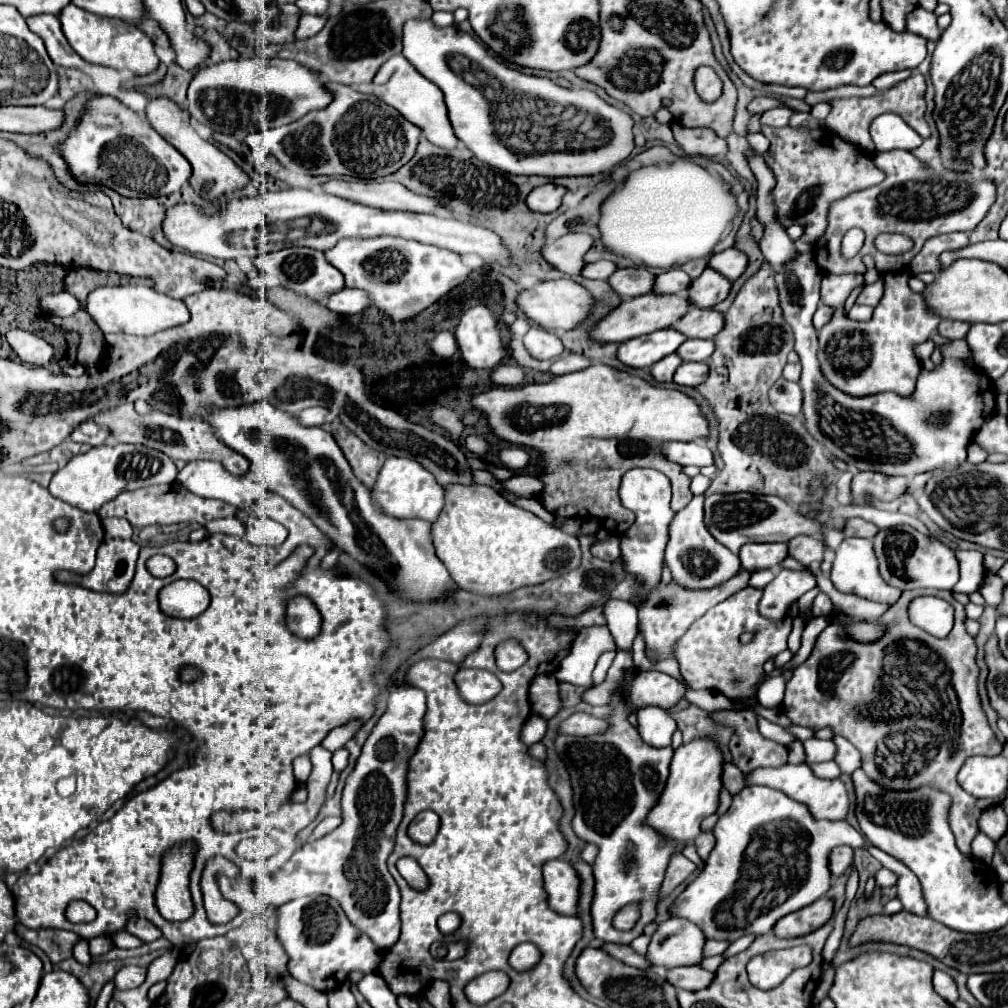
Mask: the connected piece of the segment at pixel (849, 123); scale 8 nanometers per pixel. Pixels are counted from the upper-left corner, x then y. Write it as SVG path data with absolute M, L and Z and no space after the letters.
M912 75L908 77L906 81L894 85L892 89L880 91L880 93L876 93L876 95L872 95L872 97L866 97L866 99L850 97L850 99L828 101L830 107L832 107L832 111L830 111L830 115L826 117L826 127L828 127L830 131L836 131L838 137L842 137L844 141L856 145L858 149L872 152L875 150L875 147L869 133L870 123L872 123L878 115L892 111L892 113L898 113L920 137L928 137L928 135L930 135L930 129L928 129L928 123L926 123L926 119L924 119L924 113L926 113L924 91L926 91L924 77L922 77L922 75Z

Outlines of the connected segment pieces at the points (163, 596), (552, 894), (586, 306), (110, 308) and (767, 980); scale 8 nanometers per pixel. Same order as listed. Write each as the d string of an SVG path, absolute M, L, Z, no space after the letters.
M180 579L166 585L160 595L160 609L168 617L192 619L204 613L210 605L210 593L192 579Z
M552 859L544 863L542 875L544 875L544 891L548 897L548 907L564 915L576 915L578 885L580 885L576 871L566 861Z
M556 279L556 281L538 281L534 287L524 289L518 293L516 297L516 305L520 307L520 311L534 323L538 323L544 329L572 329L576 327L580 321L586 319L586 315L590 313L594 299L588 295L588 291L580 285L576 285L570 279Z
M120 285L120 287L98 287L84 302L86 313L102 329L102 333L130 333L130 335L154 335L168 327L186 323L190 317L184 301L170 299L146 285Z
M807 945L800 949L784 949L784 951L770 951L752 957L748 963L748 979L758 989L772 989L780 985L794 969L804 967L812 961L812 950Z

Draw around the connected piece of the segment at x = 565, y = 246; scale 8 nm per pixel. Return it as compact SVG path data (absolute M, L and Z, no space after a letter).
M568 233L552 243L546 243L542 257L554 269L560 269L568 275L578 275L584 267L584 253L592 247L592 237L586 233Z

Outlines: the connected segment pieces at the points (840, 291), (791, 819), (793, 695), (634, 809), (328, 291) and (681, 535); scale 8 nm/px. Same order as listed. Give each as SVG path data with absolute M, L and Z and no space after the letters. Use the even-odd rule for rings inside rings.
M886 273L884 295L874 309L874 317L868 323L854 323L844 313L844 301L858 287L858 275L824 275L822 279L822 303L836 309L832 321L820 329L818 361L824 377L836 385L836 389L850 397L866 397L884 391L898 395L910 395L915 389L920 373L920 361L912 347L918 339L930 339L940 323L940 317L932 315L924 305L920 293L912 293L908 287L908 273Z
M764 785L744 787L740 793L736 793L730 809L718 819L714 827L714 837L716 845L710 851L708 861L704 863L696 879L692 879L688 887L674 899L674 903L670 905L670 915L684 917L694 925L700 925L702 933L708 939L718 941L736 941L748 933L770 933L780 917L796 909L802 909L804 905L810 905L822 895L826 895L826 891L830 889L828 853L832 847L864 845L862 835L846 821L820 823L812 817L812 813L808 813L806 805L800 805L792 801L792 797L788 797L786 793L780 793Z
M904 591L902 597L892 607L888 607L888 611L882 617L870 619L872 623L878 623L884 629L882 637L872 643L852 639L842 629L840 619L834 617L828 623L828 627L818 635L812 655L792 671L792 679L786 683L782 711L794 725L802 725L814 731L830 727L836 735L842 735L852 745L856 745L856 749L862 755L864 773L872 781L878 781L878 785L884 789L916 791L920 787L932 787L936 791L948 793L952 797L952 805L948 809L948 823L954 831L956 847L960 849L960 853L964 853L964 857L970 857L972 837L976 837L978 833L978 817L986 807L992 805L992 801L974 799L972 795L968 795L958 785L956 775L970 755L998 755L1002 743L998 743L998 739L994 737L992 729L988 727L986 715L980 707L976 687L978 667L974 661L976 645L964 629L964 607L956 603L956 621L948 637L934 639L932 635L926 635L926 631L914 627L908 621L908 603L918 595L940 595L940 599L944 601L954 601L950 591Z
M636 671L632 683L626 683L622 679L614 689L614 697L610 699L612 713L606 719L608 729L604 733L600 733L598 737L558 735L554 739L554 751L566 763L574 793L572 831L582 841L594 843L598 847L598 855L592 863L596 883L590 907L596 939L608 943L630 943L632 939L642 935L644 925L654 921L656 917L656 901L666 863L676 849L684 849L684 845L674 845L672 841L660 837L644 825L646 813L652 809L666 785L668 765L674 749L656 749L646 745L642 739L638 745L638 739L632 735L636 733L636 729L628 723L628 717L648 705L670 709L680 699L684 699L686 691L688 683L682 679L660 671ZM630 903L640 905L640 919L630 931L620 931L612 925L612 919L622 907Z
M288 247L282 251L274 251L268 255L260 255L254 259L254 265L262 273L276 275L282 283L282 287L292 289L298 295L304 295L312 301L322 301L328 299L332 293L340 291L344 287L344 277L326 261L322 251L308 249L308 247Z
M696 495L682 511L674 515L670 525L670 541L666 545L666 565L672 573L672 583L686 589L712 589L740 571L738 555L730 553L708 533L704 525L702 503L704 495Z

